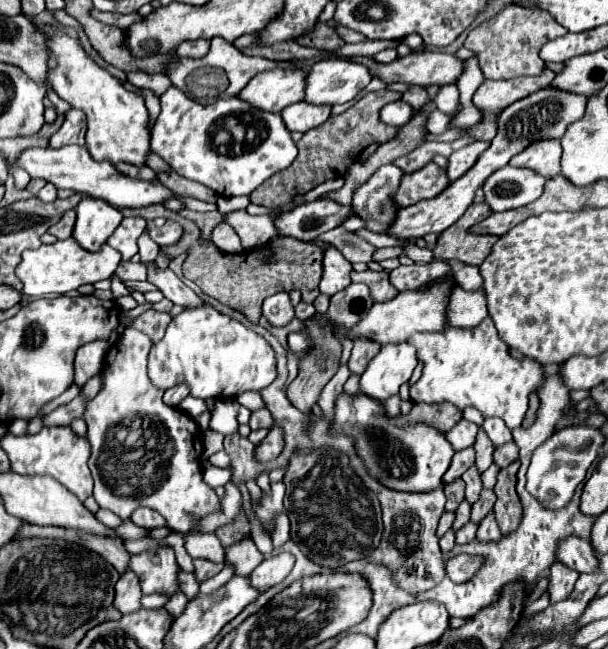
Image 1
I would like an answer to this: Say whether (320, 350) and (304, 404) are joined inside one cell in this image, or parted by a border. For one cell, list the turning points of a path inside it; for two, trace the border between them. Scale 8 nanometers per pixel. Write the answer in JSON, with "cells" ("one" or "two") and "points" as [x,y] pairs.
{"cells":"one","points":[[297,394]]}

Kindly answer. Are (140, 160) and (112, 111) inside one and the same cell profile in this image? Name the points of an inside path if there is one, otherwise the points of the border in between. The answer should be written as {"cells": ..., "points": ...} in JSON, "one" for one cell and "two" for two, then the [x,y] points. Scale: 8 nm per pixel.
{"cells":"one","points":[[128,155]]}

